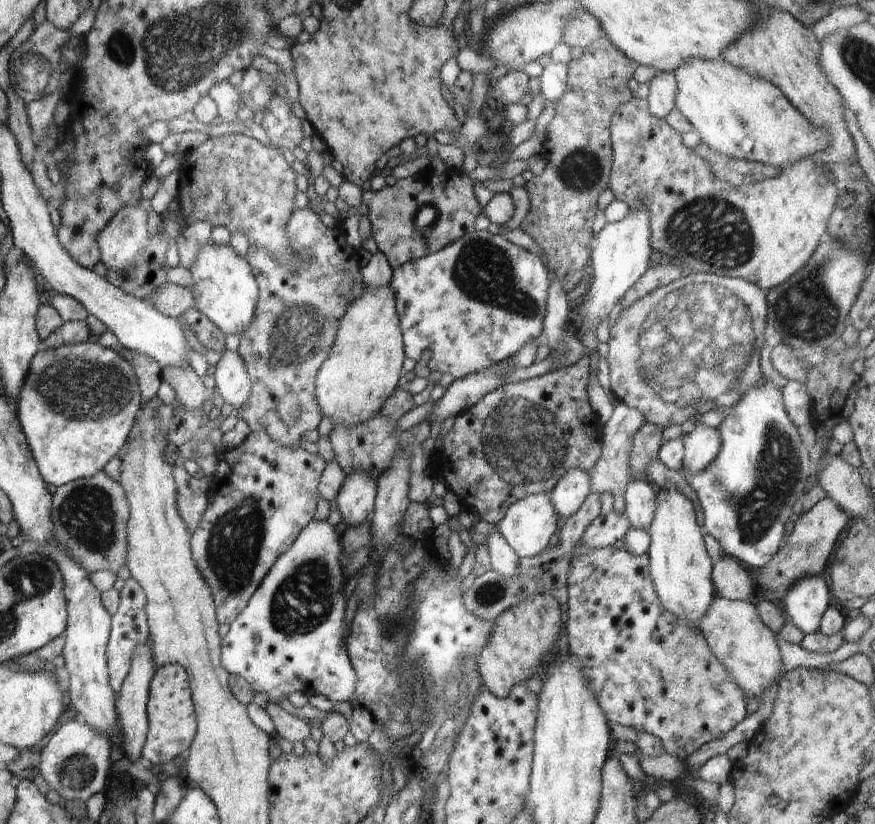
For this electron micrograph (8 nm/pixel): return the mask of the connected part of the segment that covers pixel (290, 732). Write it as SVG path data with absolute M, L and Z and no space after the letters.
M269 700L265 710L272 718L278 734L287 738L290 742L303 741L310 736L308 721L291 715L278 703Z

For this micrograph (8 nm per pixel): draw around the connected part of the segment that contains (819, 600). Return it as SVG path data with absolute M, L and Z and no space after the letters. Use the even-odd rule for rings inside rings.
M806 575L795 580L781 598L781 607L788 620L804 634L816 632L822 615L829 607L830 589L820 575Z

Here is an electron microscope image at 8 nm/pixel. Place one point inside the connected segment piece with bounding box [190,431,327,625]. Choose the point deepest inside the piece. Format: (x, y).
(262, 502)

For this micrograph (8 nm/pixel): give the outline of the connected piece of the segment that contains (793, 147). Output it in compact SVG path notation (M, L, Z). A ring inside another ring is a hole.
M690 57L683 60L674 70L677 80L675 108L692 124L700 134L701 141L708 148L720 154L739 159L769 164L780 169L800 159L816 157L818 152L828 148L831 136L828 131L816 128L785 97L785 94L769 80L752 76L743 68L732 66L722 58L716 60Z

